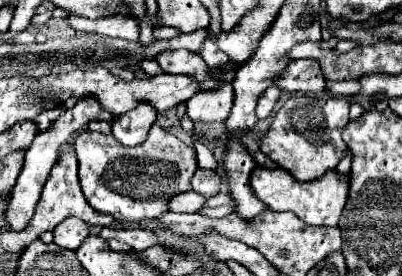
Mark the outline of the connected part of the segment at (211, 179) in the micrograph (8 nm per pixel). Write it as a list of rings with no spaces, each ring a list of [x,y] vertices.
[[[198,168],[194,172],[194,178],[190,180],[192,184],[192,190],[202,194],[204,198],[210,198],[214,194],[218,194],[218,188],[220,188],[220,176],[216,172],[210,172],[210,170],[204,170],[204,168]]]

